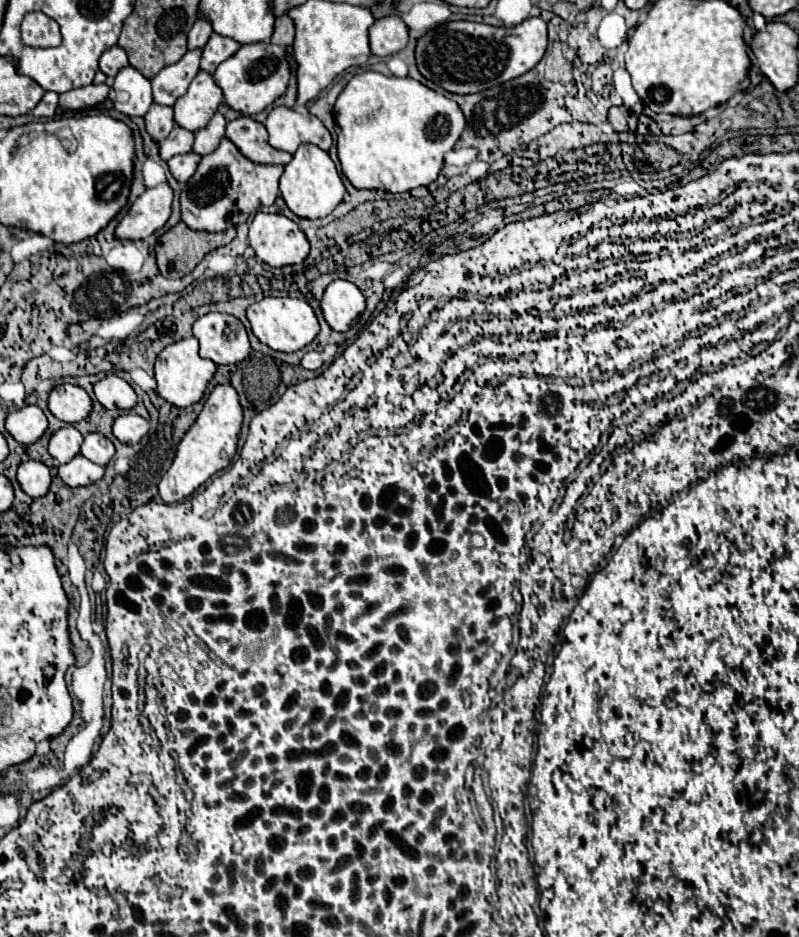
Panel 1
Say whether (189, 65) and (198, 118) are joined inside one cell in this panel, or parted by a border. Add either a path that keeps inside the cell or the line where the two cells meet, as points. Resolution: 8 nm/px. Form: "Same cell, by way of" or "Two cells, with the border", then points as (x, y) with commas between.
Two cells, with the border (172, 106), (179, 97), (182, 97), (187, 92), (191, 81), (193, 81), (195, 75), (200, 70)

